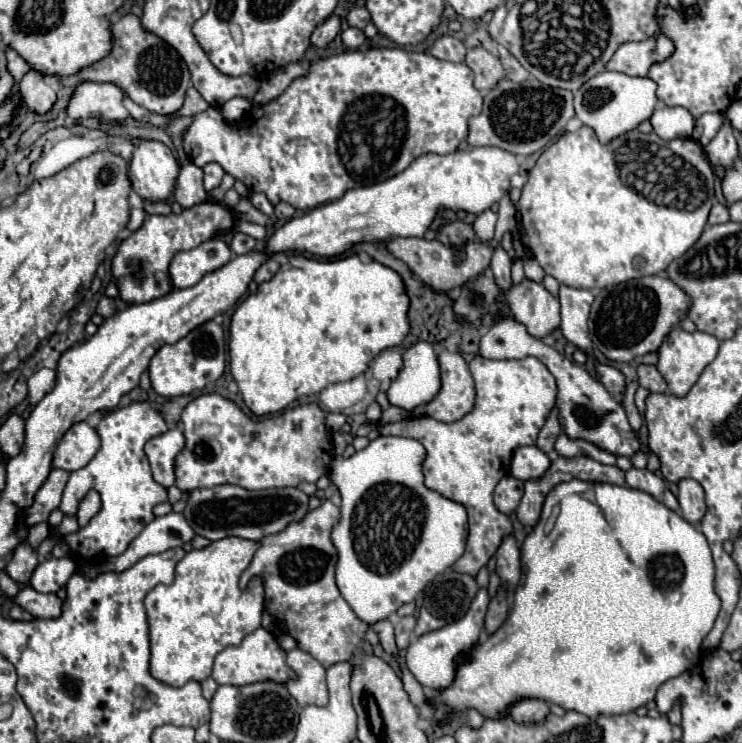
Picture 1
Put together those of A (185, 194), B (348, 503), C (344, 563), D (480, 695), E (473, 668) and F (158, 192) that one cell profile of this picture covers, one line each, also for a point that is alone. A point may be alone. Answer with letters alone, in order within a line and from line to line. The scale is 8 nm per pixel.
A
B C
D E
F

